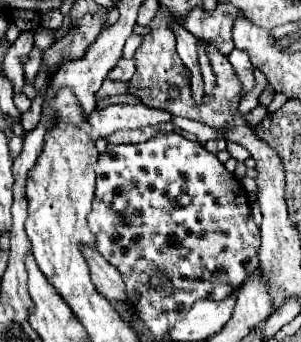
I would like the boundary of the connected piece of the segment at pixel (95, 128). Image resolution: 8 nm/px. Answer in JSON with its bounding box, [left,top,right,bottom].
[91,104,173,140]

